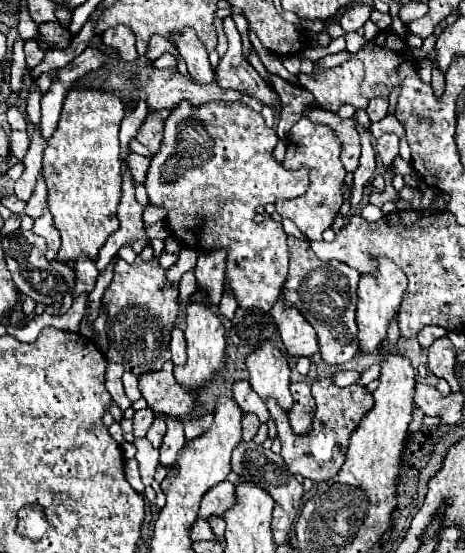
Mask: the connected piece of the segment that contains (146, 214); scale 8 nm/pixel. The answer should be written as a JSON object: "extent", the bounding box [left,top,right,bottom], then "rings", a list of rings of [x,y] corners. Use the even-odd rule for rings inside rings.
{"extent":[143,205,165,223],"rings":[[[147,205],[143,211],[143,221],[145,223],[157,223],[165,219],[165,211],[163,209],[155,209],[153,205]]]}

